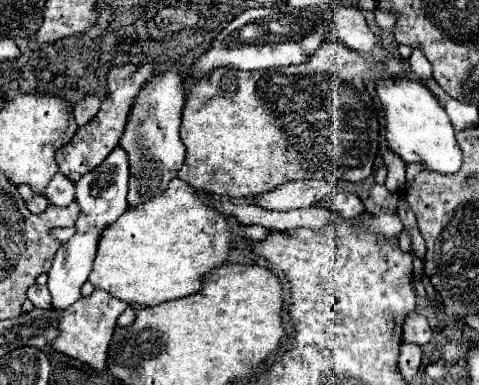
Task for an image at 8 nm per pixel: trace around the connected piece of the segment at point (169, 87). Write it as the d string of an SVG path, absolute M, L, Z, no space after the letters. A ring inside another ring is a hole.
M182 64L168 66L166 70L158 70L148 84L138 92L132 110L128 114L128 122L124 134L120 138L120 148L128 152L130 164L130 180L128 180L128 204L142 204L156 194L162 194L168 182L178 174L184 164L186 148L180 140L180 114L186 100L184 86L186 72Z

